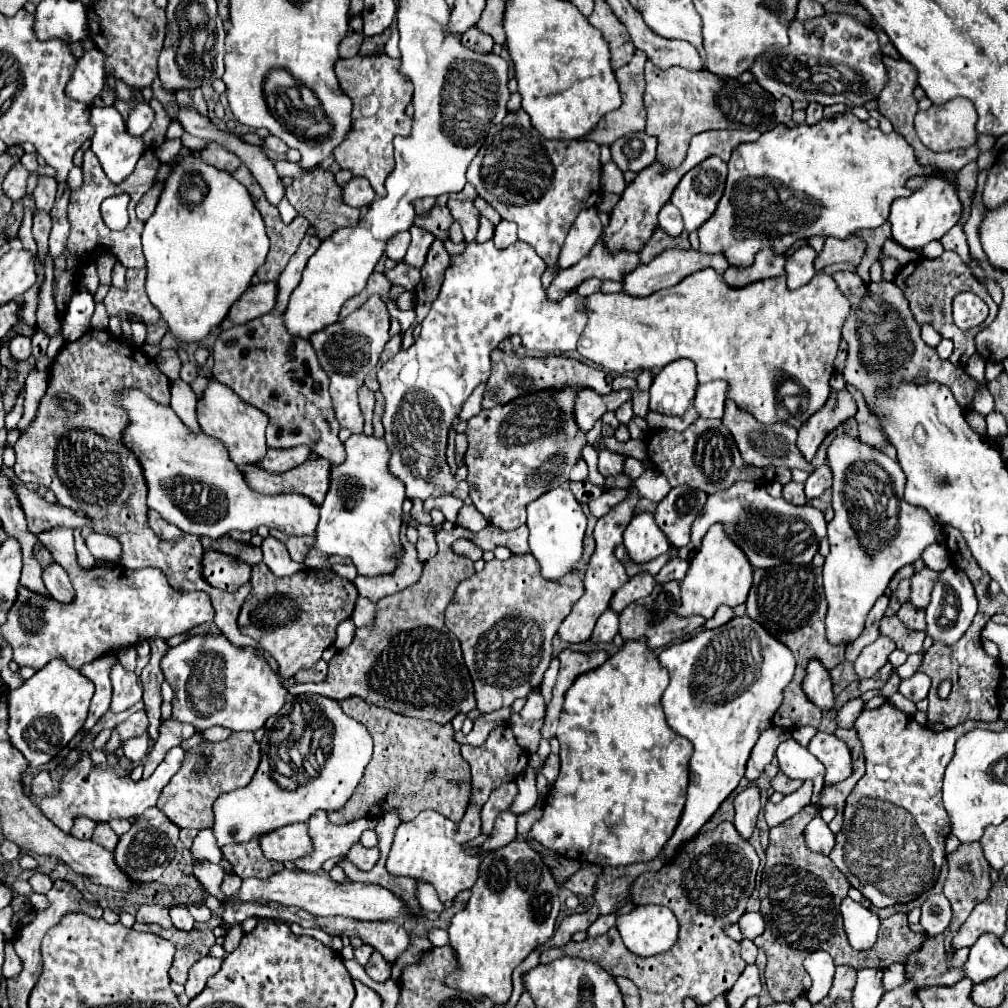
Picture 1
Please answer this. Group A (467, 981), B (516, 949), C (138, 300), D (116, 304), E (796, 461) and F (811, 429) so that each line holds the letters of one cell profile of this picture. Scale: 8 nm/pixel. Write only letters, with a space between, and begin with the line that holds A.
A B
C D
E
F

